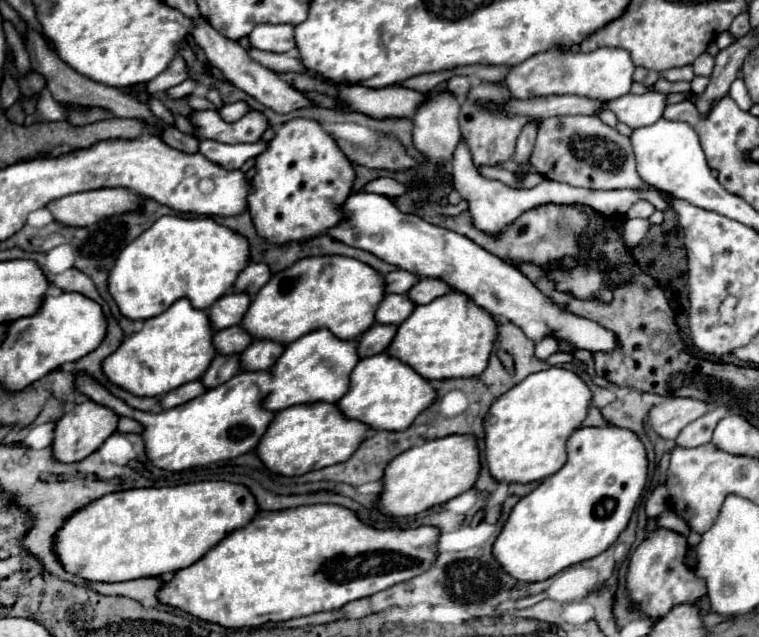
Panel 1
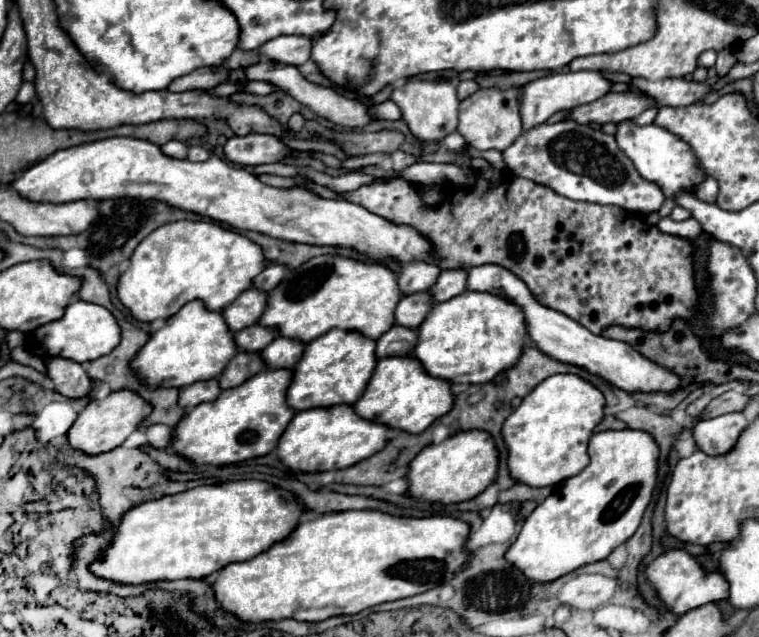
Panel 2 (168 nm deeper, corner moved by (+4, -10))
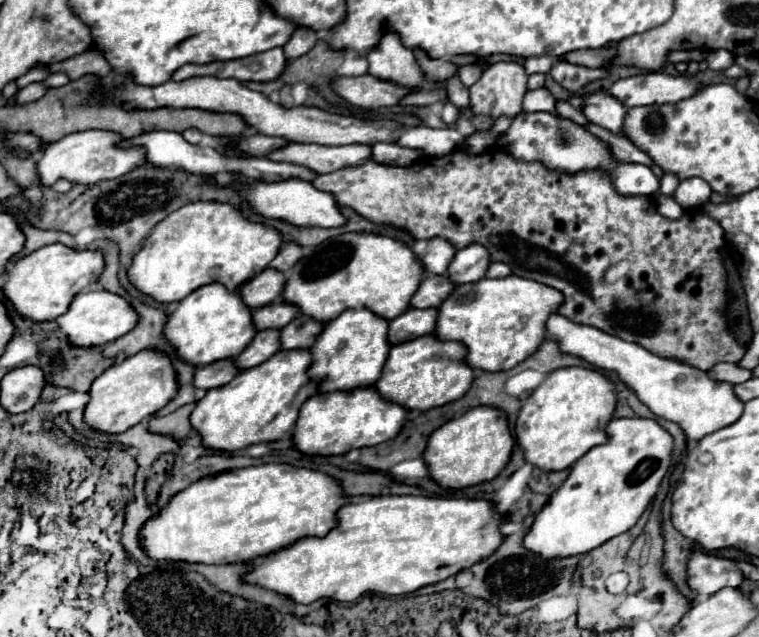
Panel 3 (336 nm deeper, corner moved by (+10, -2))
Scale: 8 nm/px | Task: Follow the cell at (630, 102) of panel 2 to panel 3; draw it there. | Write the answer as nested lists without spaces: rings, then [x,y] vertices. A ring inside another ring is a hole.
[[[647,73],[613,83],[609,93],[617,97],[625,107],[635,105],[663,105],[677,103],[693,97],[703,85],[691,75],[667,75],[667,73]]]

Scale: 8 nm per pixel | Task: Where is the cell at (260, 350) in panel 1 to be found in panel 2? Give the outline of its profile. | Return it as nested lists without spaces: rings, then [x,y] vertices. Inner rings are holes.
[[[277,337],[261,351],[261,359],[271,369],[291,369],[295,365],[295,359],[299,359],[303,353],[303,347],[305,345],[301,341]]]

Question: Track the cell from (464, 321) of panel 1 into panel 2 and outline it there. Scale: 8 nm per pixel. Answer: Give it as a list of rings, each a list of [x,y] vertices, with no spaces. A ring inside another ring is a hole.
[[[465,291],[445,303],[435,303],[431,307],[425,321],[417,327],[417,345],[411,357],[415,357],[431,377],[445,379],[449,383],[489,383],[499,371],[511,367],[511,363],[519,359],[519,351],[523,349],[523,345],[525,319],[523,311],[515,303],[491,293]]]

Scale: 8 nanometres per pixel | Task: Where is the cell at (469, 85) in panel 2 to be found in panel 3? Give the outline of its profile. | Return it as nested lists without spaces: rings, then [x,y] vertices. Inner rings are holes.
[[[475,63],[475,65],[465,65],[459,69],[459,79],[465,87],[471,87],[479,77],[483,75],[483,69]]]

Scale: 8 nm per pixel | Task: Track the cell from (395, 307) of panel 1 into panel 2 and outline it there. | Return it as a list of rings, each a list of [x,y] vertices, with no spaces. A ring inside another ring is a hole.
[[[427,291],[415,293],[415,295],[405,295],[395,307],[395,323],[407,329],[417,329],[419,323],[425,319],[427,311],[433,307],[431,295]]]

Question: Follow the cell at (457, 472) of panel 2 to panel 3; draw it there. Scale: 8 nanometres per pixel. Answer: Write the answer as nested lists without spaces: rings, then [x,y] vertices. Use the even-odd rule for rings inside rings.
[[[473,407],[457,419],[447,421],[429,437],[425,449],[425,461],[431,477],[441,487],[469,487],[497,477],[511,459],[515,439],[509,429],[509,419],[503,409],[497,407]]]

